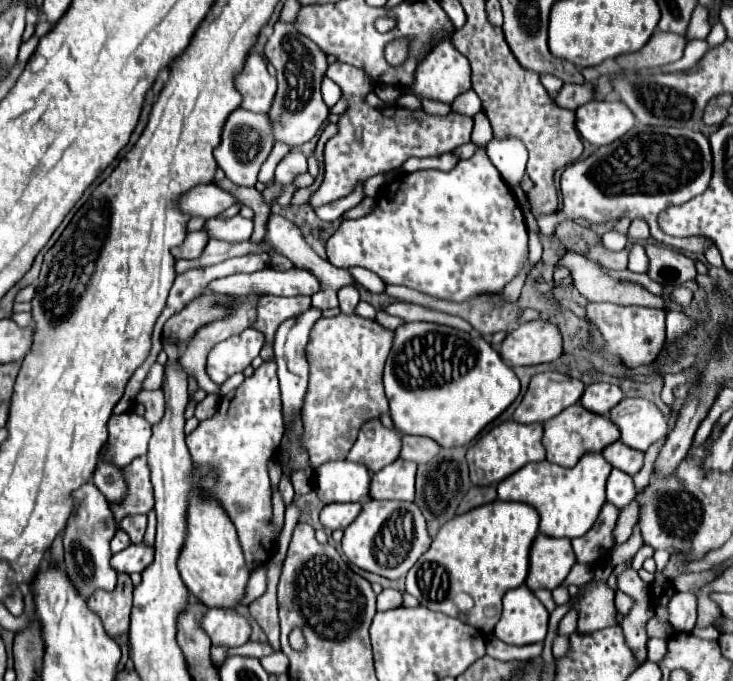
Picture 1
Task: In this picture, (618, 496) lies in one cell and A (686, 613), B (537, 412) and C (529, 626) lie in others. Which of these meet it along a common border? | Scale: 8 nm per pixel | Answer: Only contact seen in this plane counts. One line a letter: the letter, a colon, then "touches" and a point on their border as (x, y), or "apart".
A: apart
B: apart
C: apart

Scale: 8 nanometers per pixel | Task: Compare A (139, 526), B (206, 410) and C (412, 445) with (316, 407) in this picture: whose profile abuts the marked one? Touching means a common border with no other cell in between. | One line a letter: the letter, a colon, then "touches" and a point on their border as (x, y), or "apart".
A: apart
B: apart
C: apart

